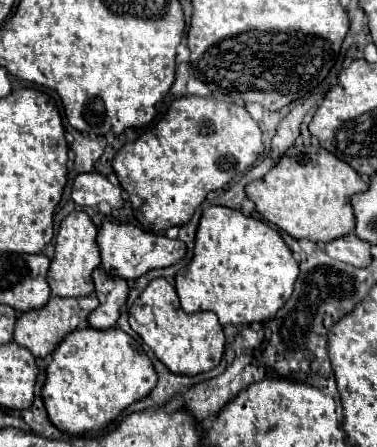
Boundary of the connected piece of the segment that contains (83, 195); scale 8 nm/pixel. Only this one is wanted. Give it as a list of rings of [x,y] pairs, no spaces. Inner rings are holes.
[[[97,171],[77,175],[73,181],[71,197],[77,205],[89,205],[89,207],[109,203],[113,209],[121,209],[125,203],[121,197],[121,187],[111,185],[109,179]]]

